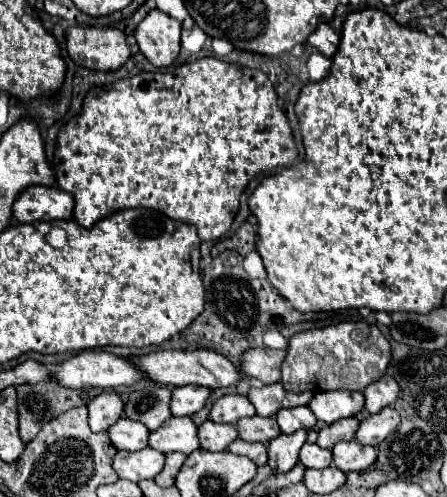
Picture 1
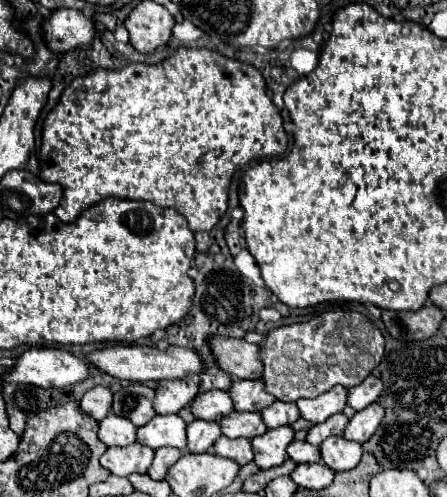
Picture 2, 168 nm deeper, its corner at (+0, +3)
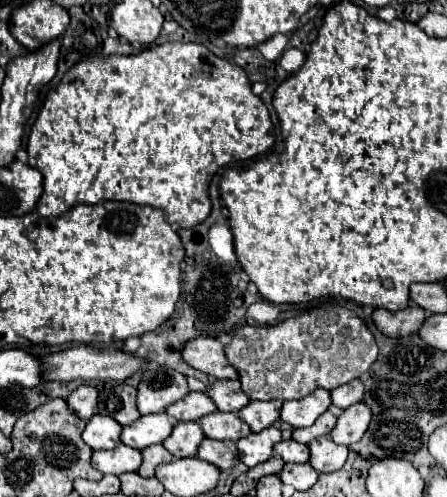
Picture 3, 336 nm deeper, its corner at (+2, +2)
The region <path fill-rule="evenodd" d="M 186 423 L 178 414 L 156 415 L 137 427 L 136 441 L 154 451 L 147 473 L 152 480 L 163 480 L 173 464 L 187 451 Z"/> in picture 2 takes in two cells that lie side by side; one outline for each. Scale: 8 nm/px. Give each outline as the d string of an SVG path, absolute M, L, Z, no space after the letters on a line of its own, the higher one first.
M178 414L156 415L144 426L137 427L136 441L152 450L173 447L187 451L186 423Z
M162 447L154 451L154 458L147 473L152 480L163 480L168 472L168 468L171 468L173 464L178 462L178 459L183 456L183 451L173 447Z

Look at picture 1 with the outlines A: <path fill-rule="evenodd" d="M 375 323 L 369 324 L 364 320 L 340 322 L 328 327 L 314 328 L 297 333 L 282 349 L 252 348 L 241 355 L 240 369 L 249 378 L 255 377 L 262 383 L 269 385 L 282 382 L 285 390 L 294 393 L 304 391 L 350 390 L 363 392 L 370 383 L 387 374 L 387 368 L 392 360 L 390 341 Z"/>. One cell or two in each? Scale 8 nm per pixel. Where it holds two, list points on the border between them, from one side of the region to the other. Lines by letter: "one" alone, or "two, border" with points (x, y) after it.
A: two, border (287, 347), (280, 366), (281, 381)

